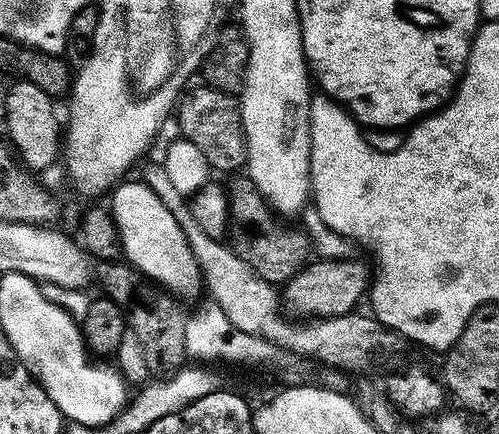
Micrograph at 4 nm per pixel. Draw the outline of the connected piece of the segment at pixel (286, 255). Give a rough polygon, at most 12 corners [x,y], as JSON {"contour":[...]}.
{"contour":[[248,177],[227,183],[227,243],[254,274],[284,285],[311,246]]}

